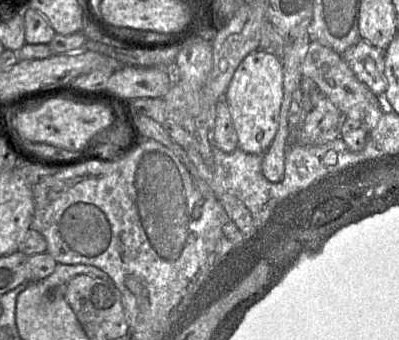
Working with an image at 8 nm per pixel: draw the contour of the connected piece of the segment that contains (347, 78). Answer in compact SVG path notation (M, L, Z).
M310 41L301 65L301 74L304 78L310 78L344 116L360 121L368 134L374 129L382 114L378 103L357 81L339 54L317 41Z

